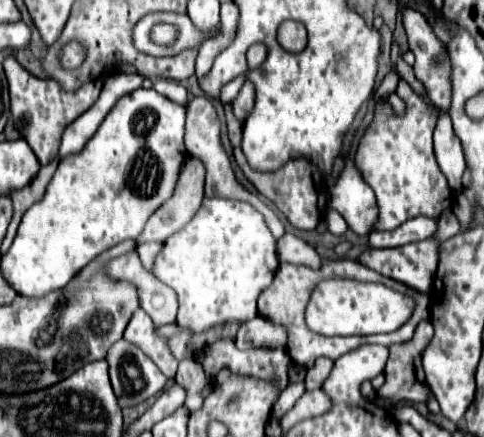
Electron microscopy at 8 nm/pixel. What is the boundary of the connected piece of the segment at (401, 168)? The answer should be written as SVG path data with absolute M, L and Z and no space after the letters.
M403 79L399 81L397 95L405 101L405 113L397 115L385 103L375 105L375 117L359 141L355 161L363 181L375 191L379 205L377 231L395 229L411 217L439 217L443 209L453 205L453 191L433 155L433 129L437 111L431 109Z

